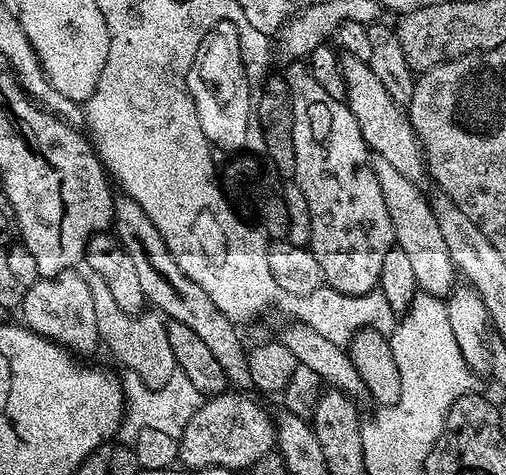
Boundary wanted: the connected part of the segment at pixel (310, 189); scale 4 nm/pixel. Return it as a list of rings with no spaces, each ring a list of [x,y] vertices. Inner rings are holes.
[[[292,62],[287,65],[287,68],[286,79],[288,81],[288,89],[292,92],[292,105],[294,106],[294,183],[302,190],[302,194],[306,194],[306,206],[310,206],[310,242],[308,243],[308,248],[314,254],[314,258],[318,258],[318,266],[322,266],[324,283],[327,287],[338,290],[347,296],[366,294],[379,285],[379,276],[382,274],[382,262],[385,261],[387,252],[393,248],[396,239],[390,215],[388,215],[386,210],[385,199],[382,198],[382,189],[378,184],[373,165],[370,163],[368,143],[362,138],[362,130],[358,126],[354,114],[350,114],[347,103],[344,100],[330,98],[330,94],[326,94],[326,90],[322,90],[322,86],[318,86],[318,82],[314,82],[314,74],[310,74],[307,63]]]

